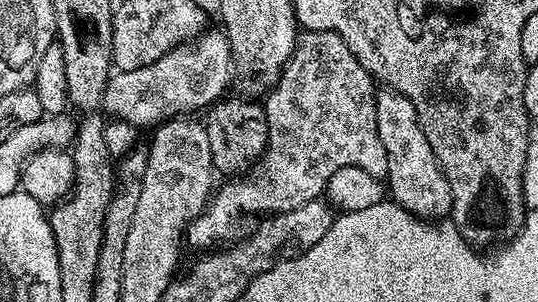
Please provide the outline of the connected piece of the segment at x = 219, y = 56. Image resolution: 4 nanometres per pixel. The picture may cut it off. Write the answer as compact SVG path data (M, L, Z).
M208 29L191 45L178 46L142 69L117 70L106 85L102 107L112 119L121 119L138 129L155 129L167 119L211 107L227 92L224 90L232 73L234 62L227 36L223 30Z

